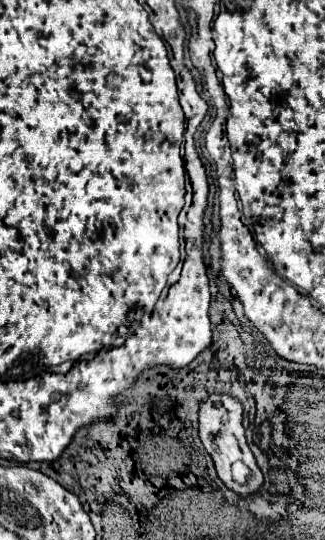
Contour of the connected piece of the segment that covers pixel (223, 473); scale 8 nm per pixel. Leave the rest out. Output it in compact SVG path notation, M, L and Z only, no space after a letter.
M213 393L207 397L207 401L199 409L199 437L201 437L207 453L213 457L217 475L225 483L225 487L235 491L243 499L249 499L261 489L263 475L255 463L253 453L247 447L241 419L243 419L243 409L235 397Z

